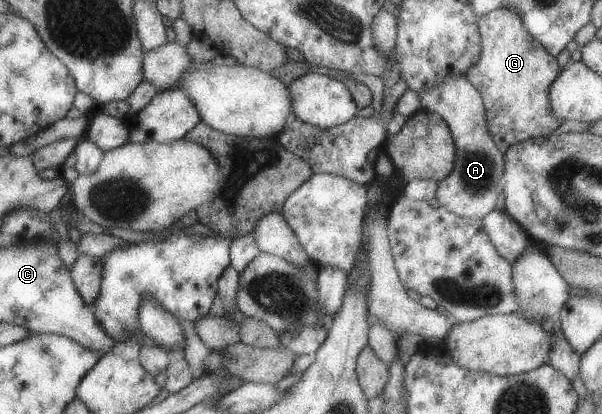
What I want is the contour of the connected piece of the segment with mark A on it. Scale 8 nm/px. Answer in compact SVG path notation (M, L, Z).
M456 76L455 78L447 77L440 84L418 95L425 110L438 113L448 124L456 146L456 159L453 170L443 180L437 182L438 189L435 196L439 201L439 207L459 216L482 219L495 209L498 195L503 192L505 154L498 149L492 134L489 132L485 102L481 93L468 81L466 76Z

